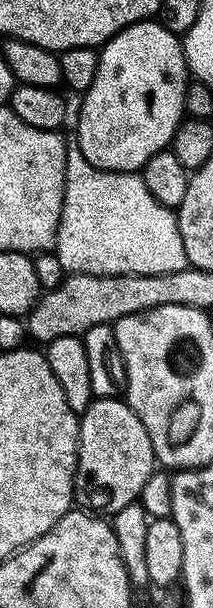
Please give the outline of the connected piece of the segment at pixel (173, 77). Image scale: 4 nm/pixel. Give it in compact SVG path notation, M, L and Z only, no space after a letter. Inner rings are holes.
M142 21L133 23L124 31L117 34L116 39L109 40L108 44L100 48L101 69L95 73L95 81L93 85L83 92L85 99L85 111L81 111L77 115L77 135L75 142L79 145L79 149L83 153L83 157L87 157L87 161L92 167L99 167L103 171L128 171L130 173L140 172L145 163L156 151L166 150L167 145L173 142L174 130L183 122L183 97L187 93L191 82L189 67L183 61L183 43L180 38L174 37L171 32L166 31L162 23L156 21Z

